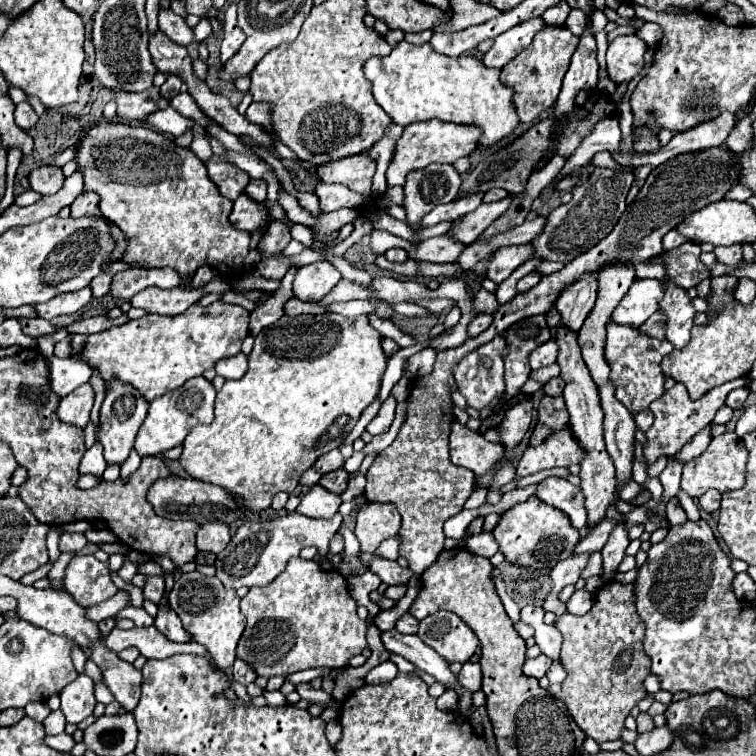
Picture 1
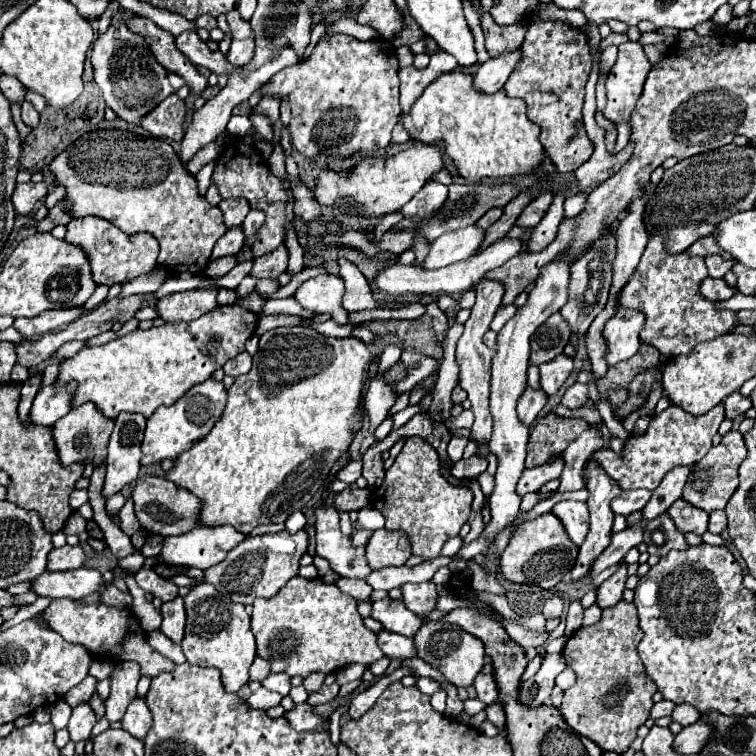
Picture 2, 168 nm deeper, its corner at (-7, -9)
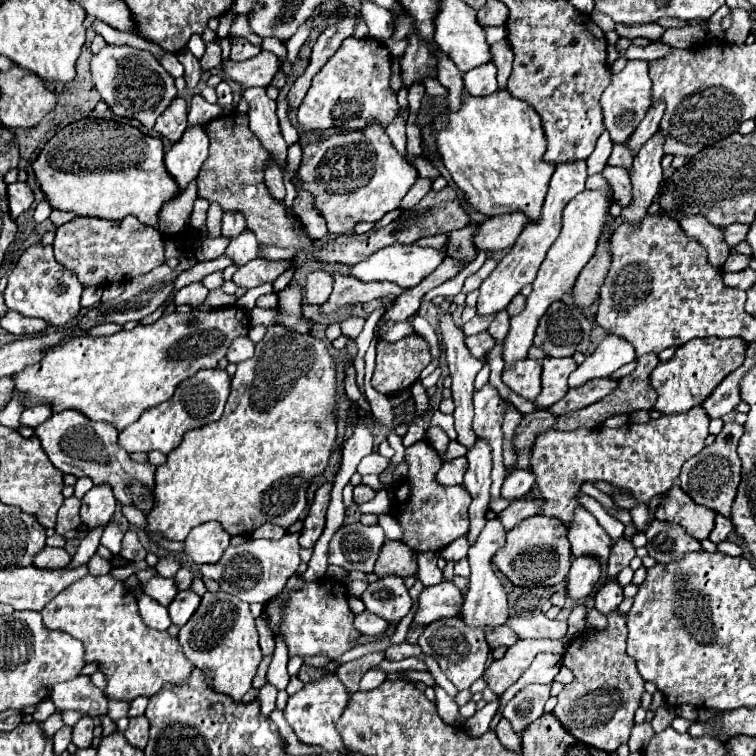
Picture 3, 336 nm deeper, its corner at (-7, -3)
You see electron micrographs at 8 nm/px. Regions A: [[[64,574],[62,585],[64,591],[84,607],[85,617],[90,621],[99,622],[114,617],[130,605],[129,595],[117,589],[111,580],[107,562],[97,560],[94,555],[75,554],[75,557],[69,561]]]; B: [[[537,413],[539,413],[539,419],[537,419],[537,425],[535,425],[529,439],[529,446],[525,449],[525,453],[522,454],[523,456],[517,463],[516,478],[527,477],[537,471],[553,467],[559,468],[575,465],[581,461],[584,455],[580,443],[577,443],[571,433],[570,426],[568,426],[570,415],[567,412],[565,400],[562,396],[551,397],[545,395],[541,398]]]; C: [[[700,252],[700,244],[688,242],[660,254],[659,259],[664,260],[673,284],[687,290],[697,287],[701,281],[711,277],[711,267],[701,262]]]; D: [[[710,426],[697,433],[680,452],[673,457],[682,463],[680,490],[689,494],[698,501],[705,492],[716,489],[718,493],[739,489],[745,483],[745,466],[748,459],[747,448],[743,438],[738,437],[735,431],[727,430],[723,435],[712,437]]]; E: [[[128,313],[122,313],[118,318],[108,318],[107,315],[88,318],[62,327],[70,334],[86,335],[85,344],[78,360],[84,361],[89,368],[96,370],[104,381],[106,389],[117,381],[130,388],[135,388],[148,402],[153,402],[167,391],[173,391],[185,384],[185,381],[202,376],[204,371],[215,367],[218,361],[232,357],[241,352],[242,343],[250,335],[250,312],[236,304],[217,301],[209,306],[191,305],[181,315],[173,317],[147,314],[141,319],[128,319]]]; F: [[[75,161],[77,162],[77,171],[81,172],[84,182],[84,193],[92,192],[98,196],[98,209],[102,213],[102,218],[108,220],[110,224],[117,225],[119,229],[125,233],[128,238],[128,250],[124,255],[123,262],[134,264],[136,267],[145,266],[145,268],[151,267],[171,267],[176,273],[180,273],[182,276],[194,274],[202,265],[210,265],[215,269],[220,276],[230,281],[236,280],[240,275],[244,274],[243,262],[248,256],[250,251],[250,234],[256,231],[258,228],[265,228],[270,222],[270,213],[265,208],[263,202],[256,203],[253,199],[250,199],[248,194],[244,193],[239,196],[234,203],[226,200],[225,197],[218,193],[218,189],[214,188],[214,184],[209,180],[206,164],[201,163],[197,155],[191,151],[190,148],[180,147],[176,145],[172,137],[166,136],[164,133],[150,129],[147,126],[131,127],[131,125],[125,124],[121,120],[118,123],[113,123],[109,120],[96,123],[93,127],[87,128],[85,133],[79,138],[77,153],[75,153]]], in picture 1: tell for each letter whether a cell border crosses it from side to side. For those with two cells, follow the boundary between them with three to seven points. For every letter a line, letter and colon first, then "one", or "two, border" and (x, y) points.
A: two, border (119, 591), (96, 604), (84, 607)
B: two, border (568, 426), (559, 431), (554, 431), (538, 445), (529, 446)
C: one
D: two, border (712, 437), (708, 445), (697, 456), (682, 464)
E: two, border (129, 320), (123, 324), (111, 326), (101, 332), (86, 335)
F: two, border (233, 203), (227, 217), (228, 222), (237, 229), (245, 230), (249, 234)

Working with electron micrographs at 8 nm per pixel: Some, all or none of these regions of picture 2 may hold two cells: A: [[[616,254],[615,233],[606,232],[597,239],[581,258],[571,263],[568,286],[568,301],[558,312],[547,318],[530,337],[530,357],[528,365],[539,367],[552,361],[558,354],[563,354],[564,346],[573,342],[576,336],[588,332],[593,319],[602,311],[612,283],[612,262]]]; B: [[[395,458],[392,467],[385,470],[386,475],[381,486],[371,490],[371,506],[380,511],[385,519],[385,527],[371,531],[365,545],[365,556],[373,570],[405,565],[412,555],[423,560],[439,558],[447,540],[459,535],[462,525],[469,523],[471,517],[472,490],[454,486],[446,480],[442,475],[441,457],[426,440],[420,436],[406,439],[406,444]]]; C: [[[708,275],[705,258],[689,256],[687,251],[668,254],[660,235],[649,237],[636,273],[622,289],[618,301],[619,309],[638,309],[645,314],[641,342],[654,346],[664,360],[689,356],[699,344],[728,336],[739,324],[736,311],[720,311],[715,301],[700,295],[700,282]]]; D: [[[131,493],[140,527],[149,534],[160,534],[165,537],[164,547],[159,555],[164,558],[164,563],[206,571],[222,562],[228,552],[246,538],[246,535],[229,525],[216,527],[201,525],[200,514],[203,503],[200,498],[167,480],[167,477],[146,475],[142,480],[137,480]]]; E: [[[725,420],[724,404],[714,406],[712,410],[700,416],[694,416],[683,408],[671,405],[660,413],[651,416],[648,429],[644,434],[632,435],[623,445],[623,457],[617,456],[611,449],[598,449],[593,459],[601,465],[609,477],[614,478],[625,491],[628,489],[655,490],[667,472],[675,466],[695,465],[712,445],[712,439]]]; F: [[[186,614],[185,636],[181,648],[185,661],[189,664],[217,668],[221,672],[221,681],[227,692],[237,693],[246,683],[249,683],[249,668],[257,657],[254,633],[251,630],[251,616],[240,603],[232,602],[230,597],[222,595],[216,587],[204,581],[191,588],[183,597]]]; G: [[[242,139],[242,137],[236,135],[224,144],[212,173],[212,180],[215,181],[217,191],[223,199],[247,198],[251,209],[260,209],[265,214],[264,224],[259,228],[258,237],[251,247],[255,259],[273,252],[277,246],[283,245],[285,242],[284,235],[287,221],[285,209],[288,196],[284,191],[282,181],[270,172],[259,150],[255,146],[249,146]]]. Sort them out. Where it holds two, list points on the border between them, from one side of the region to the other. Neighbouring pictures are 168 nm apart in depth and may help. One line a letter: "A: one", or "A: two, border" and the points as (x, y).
A: two, border (559, 311), (567, 324), (574, 336)
B: two, border (385, 527), (401, 529), (409, 542), (412, 554)
C: one
D: two, border (200, 525), (183, 533), (165, 537)
E: one
F: one
G: one

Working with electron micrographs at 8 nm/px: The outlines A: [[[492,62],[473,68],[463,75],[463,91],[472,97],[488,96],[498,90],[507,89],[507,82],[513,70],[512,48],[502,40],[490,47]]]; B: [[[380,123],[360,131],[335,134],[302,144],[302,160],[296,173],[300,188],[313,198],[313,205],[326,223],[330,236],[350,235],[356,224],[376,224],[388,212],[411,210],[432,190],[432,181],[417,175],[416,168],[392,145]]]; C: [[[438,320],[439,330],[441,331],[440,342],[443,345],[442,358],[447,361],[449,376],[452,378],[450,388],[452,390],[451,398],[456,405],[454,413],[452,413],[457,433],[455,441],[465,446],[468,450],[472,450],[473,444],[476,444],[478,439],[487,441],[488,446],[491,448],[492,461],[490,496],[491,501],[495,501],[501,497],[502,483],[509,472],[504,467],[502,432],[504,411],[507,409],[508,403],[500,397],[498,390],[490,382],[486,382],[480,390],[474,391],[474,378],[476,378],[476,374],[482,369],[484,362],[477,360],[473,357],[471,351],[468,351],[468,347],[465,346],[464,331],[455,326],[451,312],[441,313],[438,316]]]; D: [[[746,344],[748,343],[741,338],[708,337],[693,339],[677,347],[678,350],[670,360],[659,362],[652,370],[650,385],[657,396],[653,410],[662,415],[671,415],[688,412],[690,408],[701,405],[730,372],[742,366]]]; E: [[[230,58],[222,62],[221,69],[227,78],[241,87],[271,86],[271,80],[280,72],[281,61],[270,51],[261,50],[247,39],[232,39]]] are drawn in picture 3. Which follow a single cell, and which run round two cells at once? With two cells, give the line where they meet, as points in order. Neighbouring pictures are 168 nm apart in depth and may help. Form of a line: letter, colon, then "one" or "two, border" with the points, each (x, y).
A: two, border (492, 61), (496, 69), (498, 89)
B: two, border (417, 175), (412, 185), (401, 198), (399, 208)
C: two, border (474, 391), (472, 393), (473, 415), (471, 428), (478, 438)
D: one
E: two, border (261, 50), (255, 56), (245, 60), (235, 61), (229, 59)

